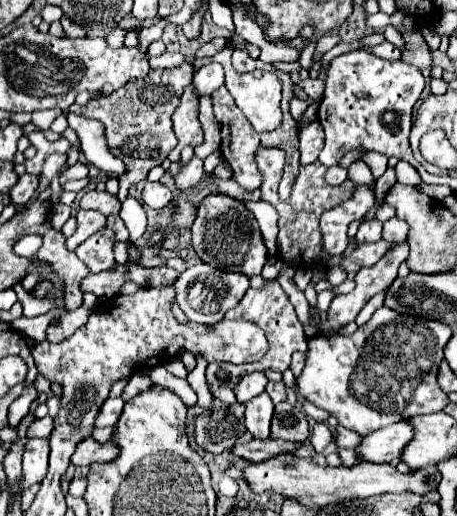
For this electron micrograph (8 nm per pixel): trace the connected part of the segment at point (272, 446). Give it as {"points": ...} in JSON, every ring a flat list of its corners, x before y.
{"points":[[250,440,246,444,238,444,232,448,232,454,248,460,248,462,262,462,264,458,272,458,280,452,294,452,300,444,282,442,282,440]]}

